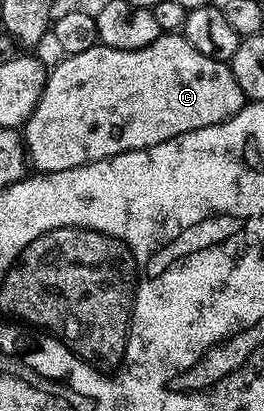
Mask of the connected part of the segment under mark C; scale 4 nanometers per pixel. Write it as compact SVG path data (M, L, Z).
M161 33L151 46L139 50L117 50L99 44L88 48L88 52L68 54L61 60L55 70L47 73L42 95L24 123L25 153L35 166L33 169L44 174L64 172L129 150L153 148L184 132L220 124L248 102L233 69L227 63L204 56L204 52L196 52L181 33Z

